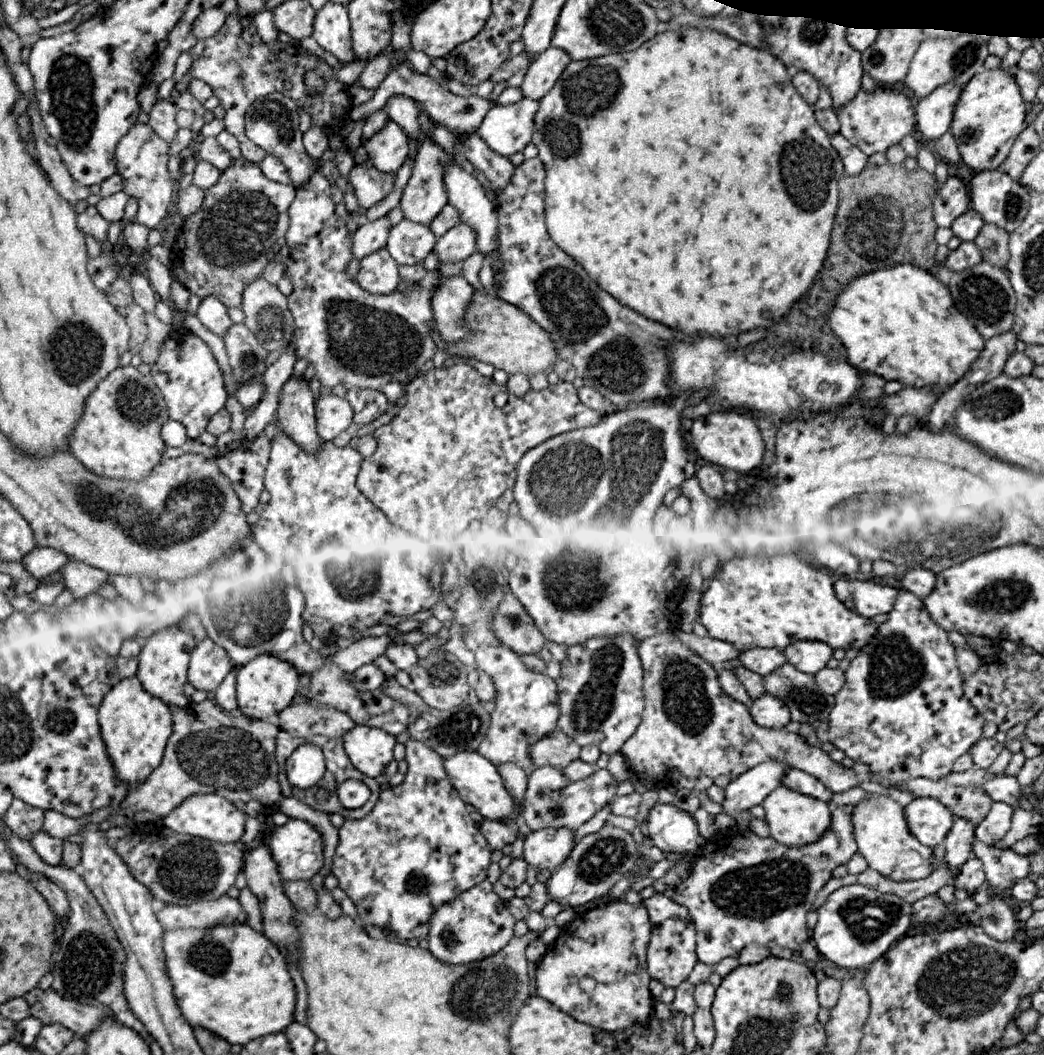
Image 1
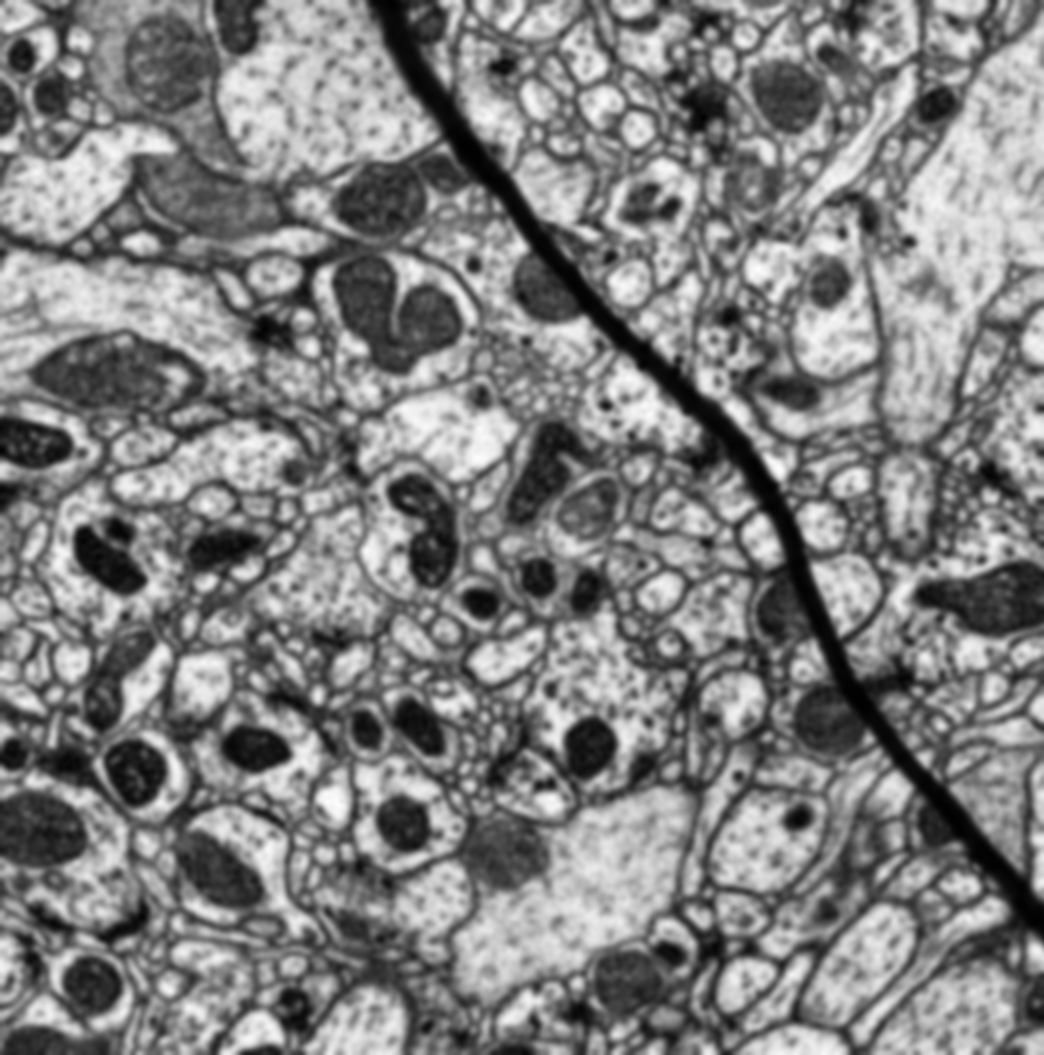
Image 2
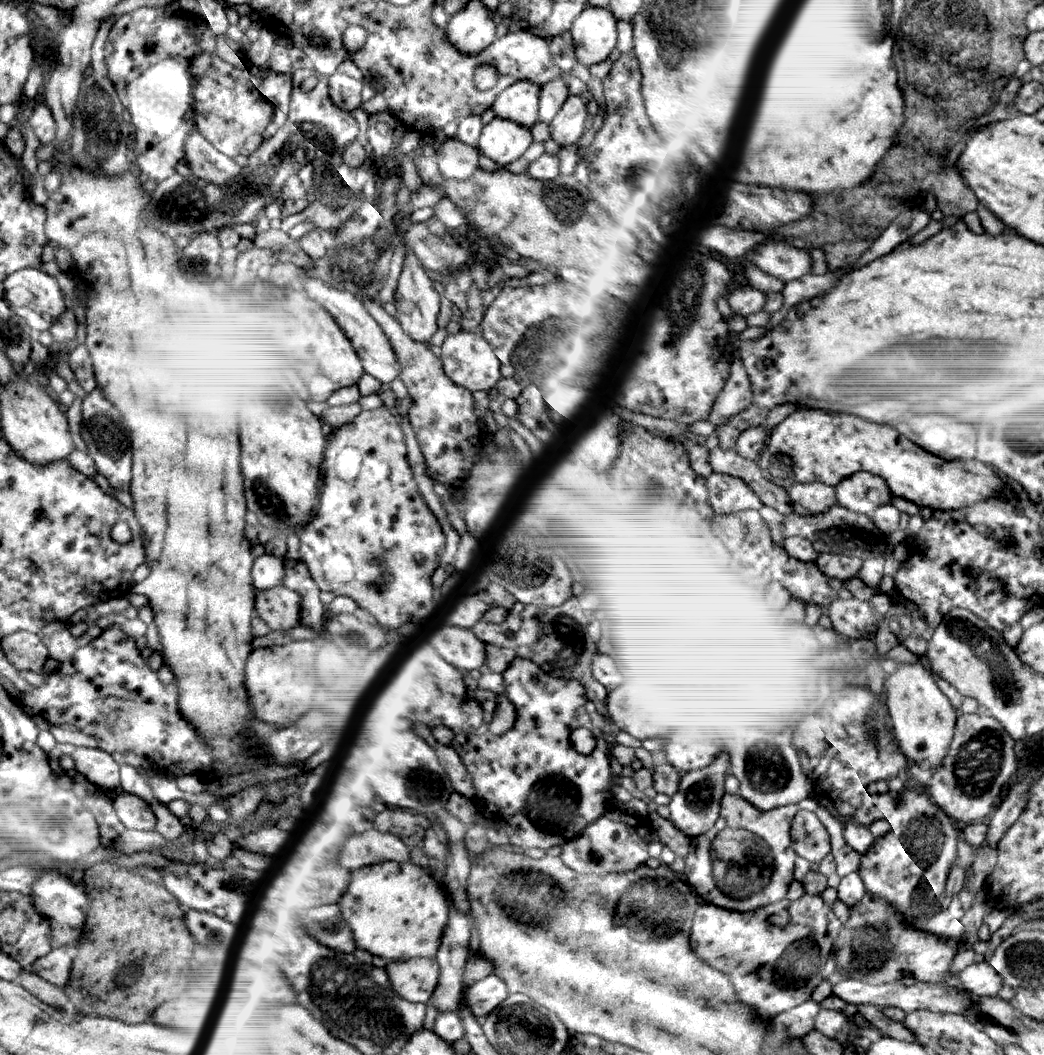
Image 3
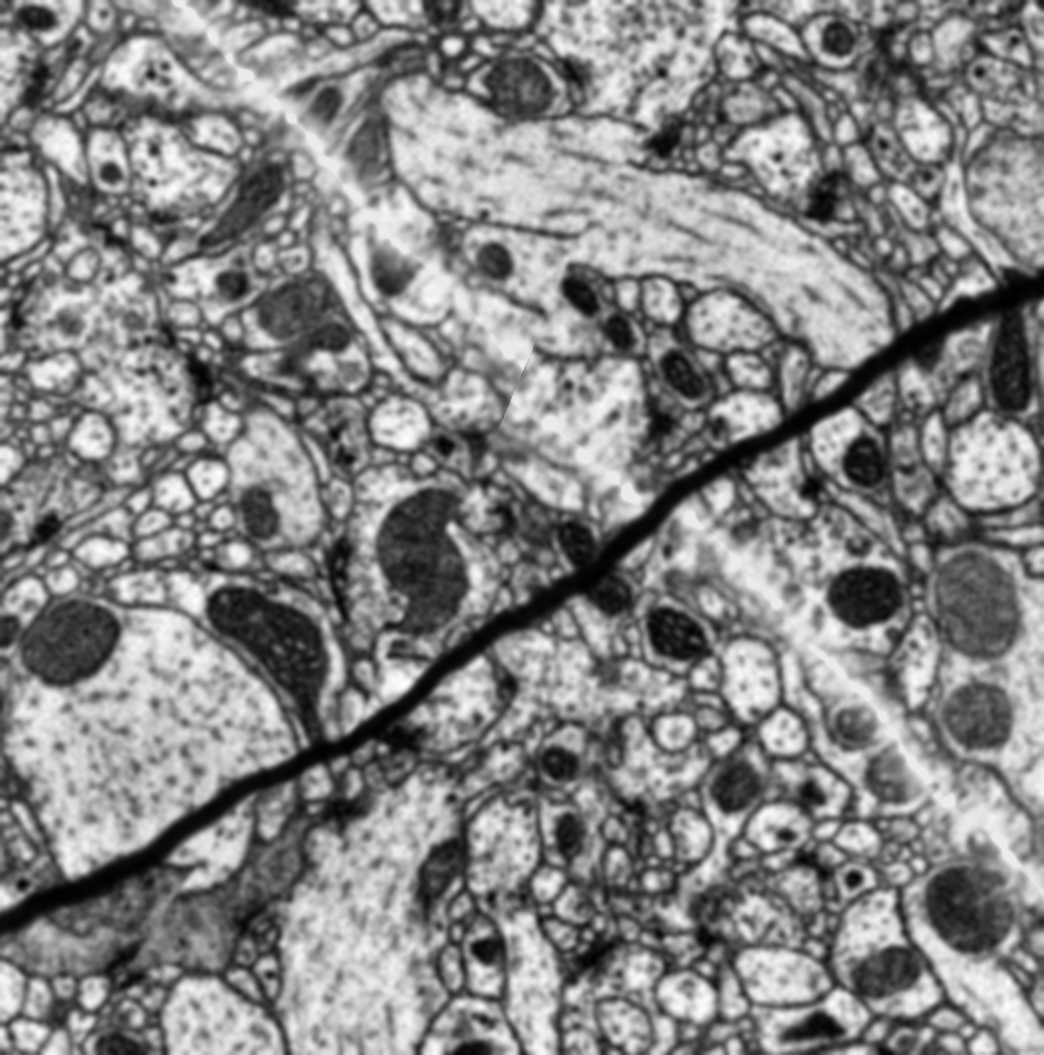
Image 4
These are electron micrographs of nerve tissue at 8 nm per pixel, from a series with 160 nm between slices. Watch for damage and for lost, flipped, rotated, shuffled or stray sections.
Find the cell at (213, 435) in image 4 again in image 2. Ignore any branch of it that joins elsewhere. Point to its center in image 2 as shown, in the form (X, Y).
(637, 129)

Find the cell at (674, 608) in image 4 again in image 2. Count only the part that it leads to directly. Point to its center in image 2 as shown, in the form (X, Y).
(474, 600)

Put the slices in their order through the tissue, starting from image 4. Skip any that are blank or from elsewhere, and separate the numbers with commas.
4, 3, 2, 1

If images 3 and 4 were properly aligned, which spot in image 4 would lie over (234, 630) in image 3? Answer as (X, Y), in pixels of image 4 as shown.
(699, 266)

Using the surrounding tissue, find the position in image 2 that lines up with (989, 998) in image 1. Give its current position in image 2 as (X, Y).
(12, 847)

